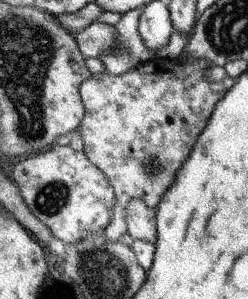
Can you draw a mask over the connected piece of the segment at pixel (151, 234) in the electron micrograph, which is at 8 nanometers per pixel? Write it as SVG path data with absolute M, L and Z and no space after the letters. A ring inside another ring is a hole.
M133 201L128 207L128 233L132 241L157 243L156 209L145 205L145 201Z

